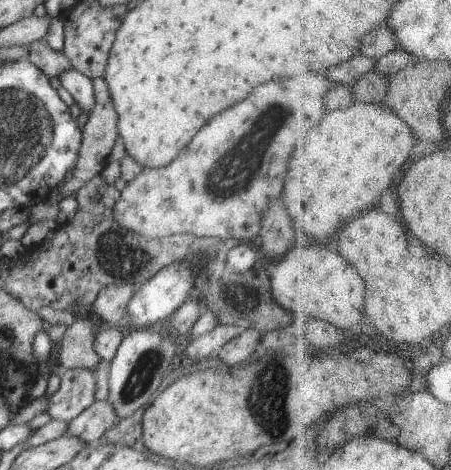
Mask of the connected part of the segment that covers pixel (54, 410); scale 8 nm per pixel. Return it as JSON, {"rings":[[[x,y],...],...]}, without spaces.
{"rings":[[[87,368],[61,371],[59,389],[50,397],[47,410],[53,420],[70,422],[95,403],[94,372]]]}

